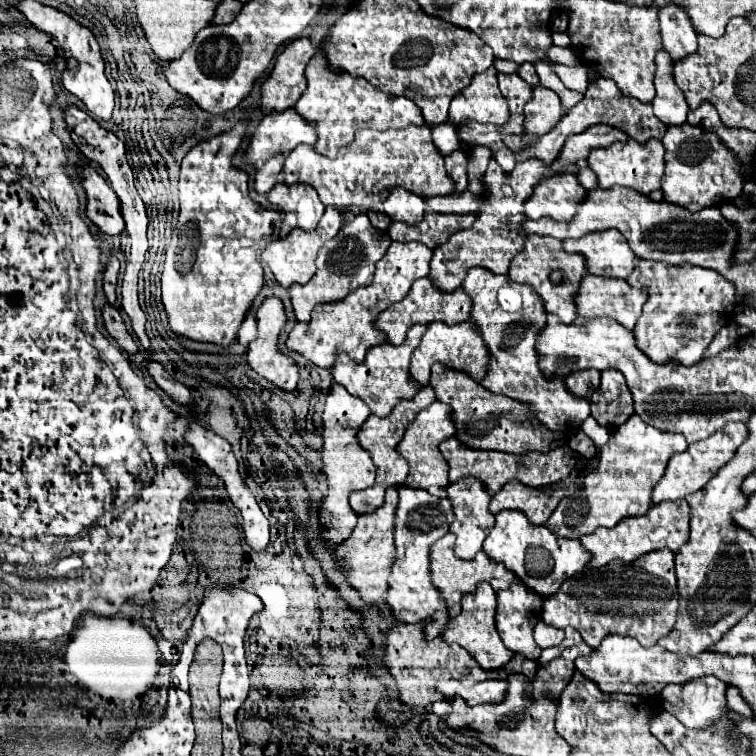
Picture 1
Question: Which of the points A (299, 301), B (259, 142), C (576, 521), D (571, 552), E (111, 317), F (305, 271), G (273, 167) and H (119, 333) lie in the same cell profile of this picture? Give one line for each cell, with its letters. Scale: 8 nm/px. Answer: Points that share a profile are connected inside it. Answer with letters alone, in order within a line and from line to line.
A
B
C
D
E H
F
G

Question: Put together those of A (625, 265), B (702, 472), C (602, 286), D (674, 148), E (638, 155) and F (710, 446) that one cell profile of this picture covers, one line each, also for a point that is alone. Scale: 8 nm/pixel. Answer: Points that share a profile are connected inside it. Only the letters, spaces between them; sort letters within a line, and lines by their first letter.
A
B F
C
D
E

